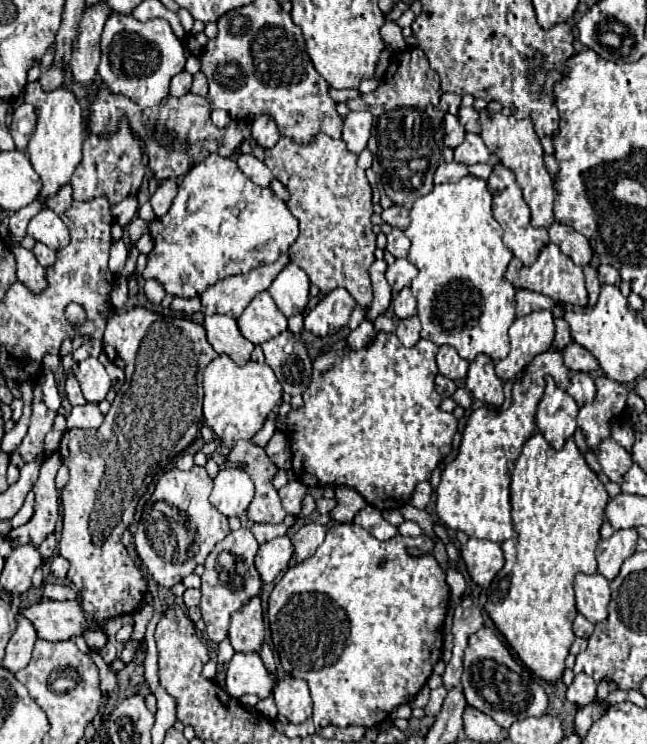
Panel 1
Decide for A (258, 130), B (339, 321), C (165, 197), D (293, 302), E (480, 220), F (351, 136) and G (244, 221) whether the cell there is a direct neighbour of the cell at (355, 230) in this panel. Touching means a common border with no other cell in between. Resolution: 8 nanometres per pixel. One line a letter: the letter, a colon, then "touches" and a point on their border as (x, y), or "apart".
A: touches (274, 145)
B: touches (345, 289)
C: apart
D: touches (302, 269)
E: apart
F: touches (347, 147)
G: touches (297, 225)

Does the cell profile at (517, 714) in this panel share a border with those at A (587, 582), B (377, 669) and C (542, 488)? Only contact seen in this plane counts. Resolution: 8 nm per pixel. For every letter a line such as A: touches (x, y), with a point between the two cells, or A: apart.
A: apart
B: apart
C: touches (516, 656)

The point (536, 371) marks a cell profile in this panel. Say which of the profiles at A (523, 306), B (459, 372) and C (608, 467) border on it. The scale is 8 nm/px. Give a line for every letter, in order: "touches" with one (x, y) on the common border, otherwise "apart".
A: apart
B: apart
C: apart

